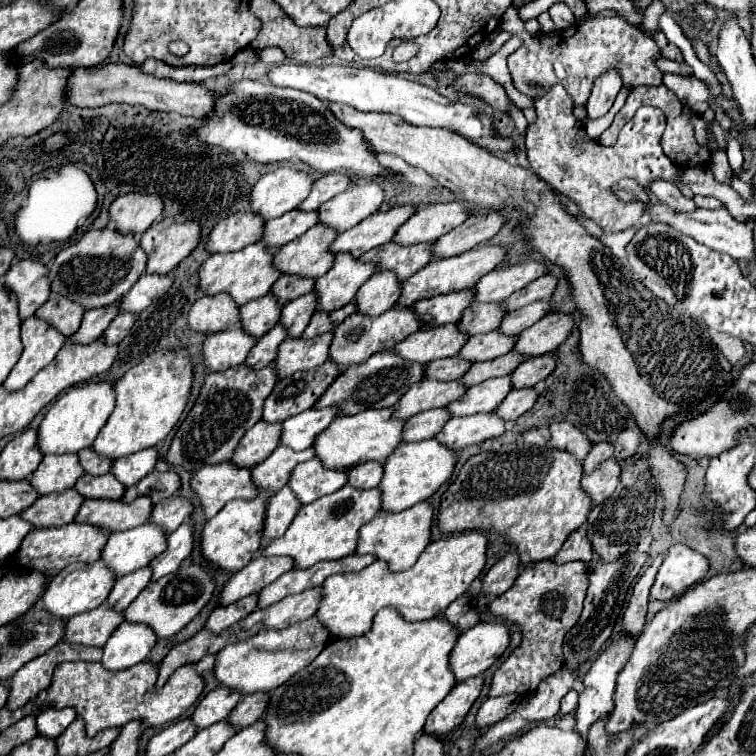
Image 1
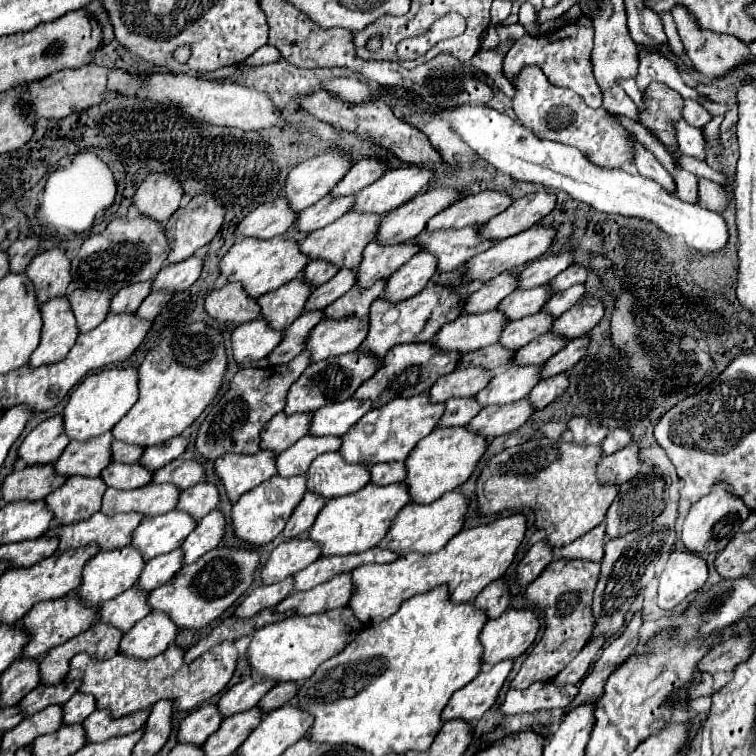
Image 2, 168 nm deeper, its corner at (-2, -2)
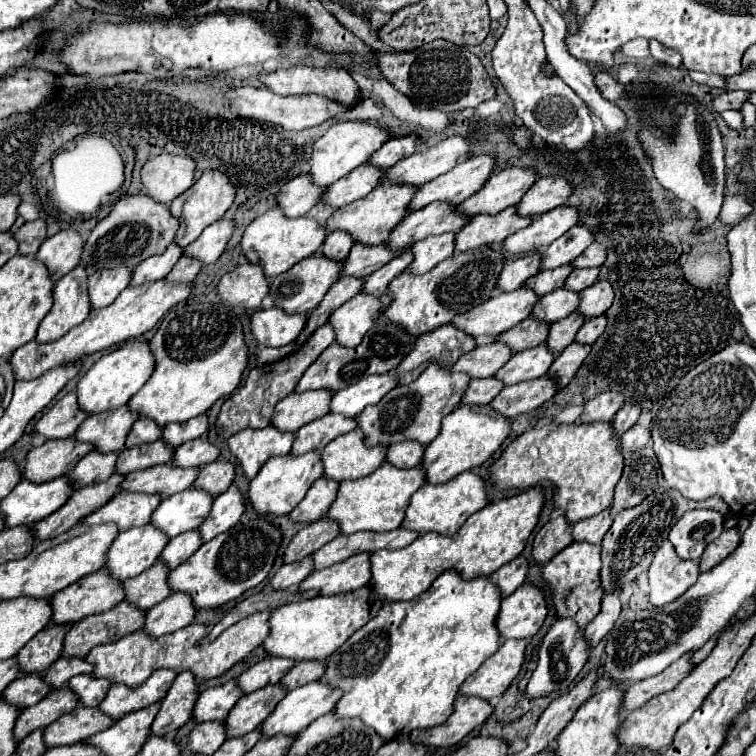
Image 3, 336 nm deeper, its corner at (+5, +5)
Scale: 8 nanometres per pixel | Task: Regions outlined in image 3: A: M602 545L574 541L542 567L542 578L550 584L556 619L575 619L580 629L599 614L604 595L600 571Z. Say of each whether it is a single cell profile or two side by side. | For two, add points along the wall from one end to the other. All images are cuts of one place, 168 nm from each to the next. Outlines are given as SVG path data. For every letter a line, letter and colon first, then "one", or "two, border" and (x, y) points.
A: one

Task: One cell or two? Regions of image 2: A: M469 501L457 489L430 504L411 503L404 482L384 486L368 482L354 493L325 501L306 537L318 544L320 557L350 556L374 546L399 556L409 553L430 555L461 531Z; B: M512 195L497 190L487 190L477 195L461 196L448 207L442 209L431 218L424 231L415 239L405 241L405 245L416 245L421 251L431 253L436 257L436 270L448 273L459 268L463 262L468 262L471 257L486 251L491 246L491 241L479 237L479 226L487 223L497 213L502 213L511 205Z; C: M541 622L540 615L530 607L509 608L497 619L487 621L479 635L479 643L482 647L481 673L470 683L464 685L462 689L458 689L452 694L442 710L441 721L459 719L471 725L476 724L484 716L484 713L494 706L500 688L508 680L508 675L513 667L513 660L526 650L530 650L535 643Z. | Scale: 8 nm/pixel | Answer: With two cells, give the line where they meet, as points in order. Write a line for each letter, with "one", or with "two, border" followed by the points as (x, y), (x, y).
A: two, border (408, 501), (393, 517), (388, 528), (375, 546)
B: two, border (479, 225), (474, 224), (461, 228), (442, 228), (430, 232), (424, 230)
C: two, border (512, 661), (506, 659), (491, 666), (482, 667)

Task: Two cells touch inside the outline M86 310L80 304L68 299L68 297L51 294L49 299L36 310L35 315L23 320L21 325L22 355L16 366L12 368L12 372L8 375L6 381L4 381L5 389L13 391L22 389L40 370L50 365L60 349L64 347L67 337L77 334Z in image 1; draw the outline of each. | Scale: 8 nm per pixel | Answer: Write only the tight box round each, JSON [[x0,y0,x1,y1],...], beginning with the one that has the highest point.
[[35,294,86,337],[4,315,67,391]]

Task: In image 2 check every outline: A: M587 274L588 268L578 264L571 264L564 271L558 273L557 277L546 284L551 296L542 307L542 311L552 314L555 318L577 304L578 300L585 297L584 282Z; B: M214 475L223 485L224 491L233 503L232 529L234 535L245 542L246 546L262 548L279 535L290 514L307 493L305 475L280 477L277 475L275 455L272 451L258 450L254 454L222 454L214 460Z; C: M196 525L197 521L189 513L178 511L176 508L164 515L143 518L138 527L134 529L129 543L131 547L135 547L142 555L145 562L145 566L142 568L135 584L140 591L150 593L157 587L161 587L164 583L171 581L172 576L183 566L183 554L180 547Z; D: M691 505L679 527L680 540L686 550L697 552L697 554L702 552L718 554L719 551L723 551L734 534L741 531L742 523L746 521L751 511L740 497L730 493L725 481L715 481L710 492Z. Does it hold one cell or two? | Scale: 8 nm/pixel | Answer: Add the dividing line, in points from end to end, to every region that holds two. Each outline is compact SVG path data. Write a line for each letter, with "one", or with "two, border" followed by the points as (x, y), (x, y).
A: two, border (583, 284), (574, 284), (564, 290), (551, 294)
B: two, border (276, 474), (246, 492), (235, 504)
C: two, border (179, 548), (158, 554), (145, 562)
D: one

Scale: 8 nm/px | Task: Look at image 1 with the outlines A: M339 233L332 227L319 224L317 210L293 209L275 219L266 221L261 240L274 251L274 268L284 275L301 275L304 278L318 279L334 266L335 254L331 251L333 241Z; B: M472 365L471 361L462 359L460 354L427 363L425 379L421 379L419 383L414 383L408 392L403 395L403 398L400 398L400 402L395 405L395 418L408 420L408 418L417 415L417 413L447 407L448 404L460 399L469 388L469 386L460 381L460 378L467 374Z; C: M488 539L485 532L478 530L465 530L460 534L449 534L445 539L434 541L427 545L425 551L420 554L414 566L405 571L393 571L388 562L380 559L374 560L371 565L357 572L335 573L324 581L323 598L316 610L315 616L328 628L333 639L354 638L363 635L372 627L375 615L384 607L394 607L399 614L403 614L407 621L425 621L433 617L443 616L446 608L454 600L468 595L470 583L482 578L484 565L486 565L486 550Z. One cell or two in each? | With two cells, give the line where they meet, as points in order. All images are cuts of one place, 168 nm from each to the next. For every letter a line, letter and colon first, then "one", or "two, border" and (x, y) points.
A: two, border (318, 224), (314, 224), (302, 234), (274, 251)
B: two, border (425, 378), (442, 380), (459, 380)
C: one

